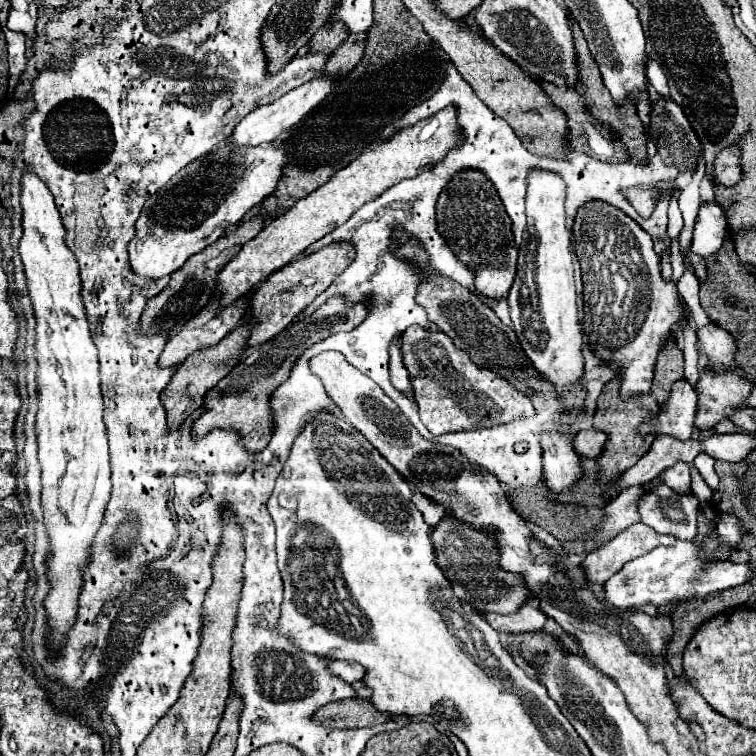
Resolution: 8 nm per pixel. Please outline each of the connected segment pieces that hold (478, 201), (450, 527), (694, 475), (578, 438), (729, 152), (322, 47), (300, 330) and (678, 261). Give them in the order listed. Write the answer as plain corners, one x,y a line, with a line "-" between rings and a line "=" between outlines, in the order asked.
461,171
451,179
437,203
437,225
453,253
475,271
475,285
483,295
491,299
507,295
515,279
517,247
513,243
511,219
503,211
491,181
481,171
=
443,517
443,521
433,529
431,539
437,549
437,563
451,581
455,595
463,603
471,603
477,613
513,613
517,611
517,607
527,603
529,591
523,585
521,577
497,567
499,555
493,535
477,531
453,517
=
691,463
691,490
697,496
699,505
704,506
712,498
712,491
704,482
694,463
=
585,429
576,433
573,439
573,446
579,455
585,459
597,459
603,453
605,441
609,439
609,435
605,431
597,431
597,429
=
731,145
723,151
719,151
719,155
713,161
713,175
725,187
739,183
739,179
741,179
741,147
=
331,19
327,25
323,25
319,31
315,31
309,45
311,45
311,51
333,53
335,47
339,47
339,43
343,43
347,37
349,37
349,31
347,31
345,23
339,19
=
335,295
327,299
309,317
303,317
301,321
287,325
279,335
275,335
275,339
269,339
267,343
255,347
255,351
251,351
235,367
235,371
231,371
215,389
207,393
203,411
193,423
195,435
203,435
213,427
233,427
241,431
241,435
245,437
245,447
249,453
263,451
273,435
273,415
269,409
269,399
273,391
289,377
301,353
333,333
355,329
359,323
363,323
365,317
367,317
365,301
349,303
347,299
343,299
343,295
=
679,236
671,242
672,279
676,285
684,271
683,258
681,257
678,240

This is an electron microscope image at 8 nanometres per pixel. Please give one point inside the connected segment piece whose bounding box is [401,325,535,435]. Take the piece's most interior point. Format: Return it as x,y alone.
452,393

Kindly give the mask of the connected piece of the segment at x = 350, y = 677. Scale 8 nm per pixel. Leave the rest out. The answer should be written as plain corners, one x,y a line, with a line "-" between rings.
331,661
329,669
347,683
363,681
363,675
365,675
363,667
359,667
359,663
351,663
351,661

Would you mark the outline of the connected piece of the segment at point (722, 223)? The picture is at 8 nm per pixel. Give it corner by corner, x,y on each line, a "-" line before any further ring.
705,203
699,207
697,225
693,231
691,251
699,257
709,257
719,251
727,227
725,213
719,203

